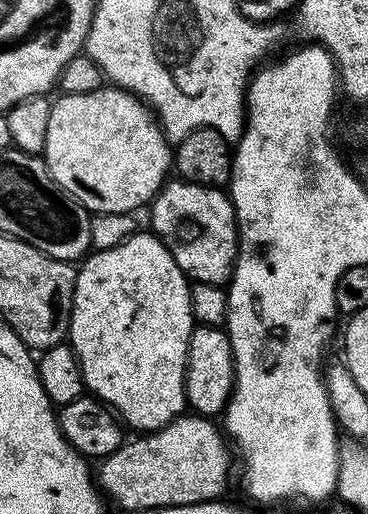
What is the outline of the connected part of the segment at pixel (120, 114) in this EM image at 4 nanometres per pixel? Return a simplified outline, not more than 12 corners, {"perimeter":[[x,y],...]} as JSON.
{"perimeter":[[116,87],[51,104],[43,154],[90,214],[171,173],[153,110]]}

